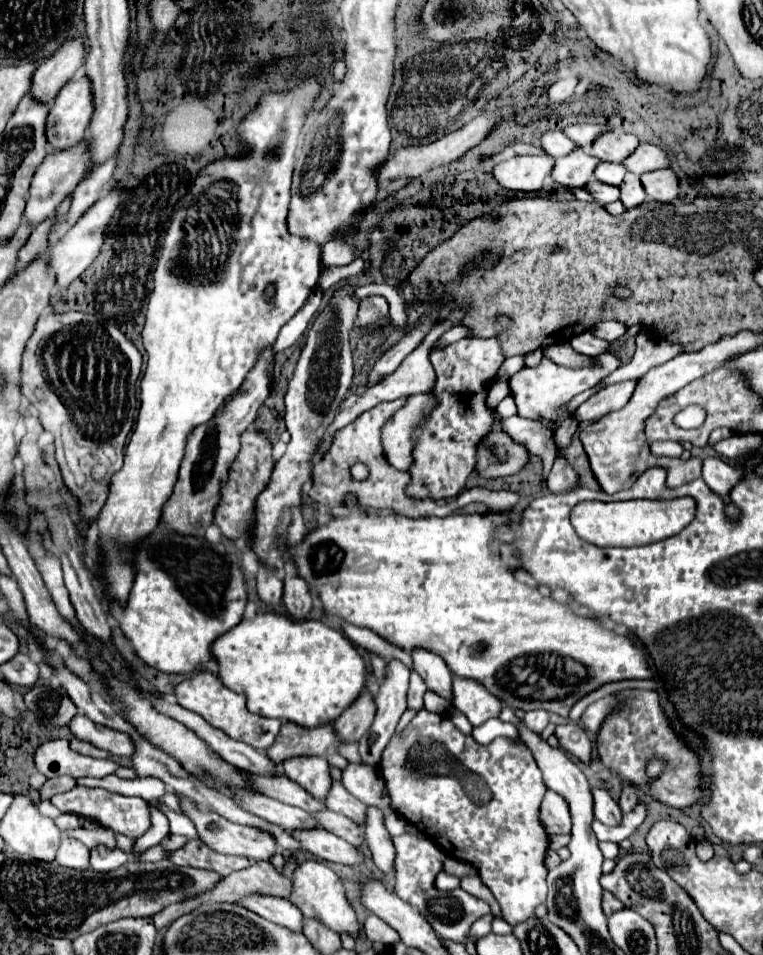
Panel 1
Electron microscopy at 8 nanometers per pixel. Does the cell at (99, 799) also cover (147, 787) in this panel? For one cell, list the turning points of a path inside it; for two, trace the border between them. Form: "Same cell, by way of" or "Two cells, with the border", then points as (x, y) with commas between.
Two cells, with the border (77, 785), (87, 786), (87, 788), (106, 789), (108, 790), (108, 792), (118, 793), (129, 797), (140, 797), (147, 803)

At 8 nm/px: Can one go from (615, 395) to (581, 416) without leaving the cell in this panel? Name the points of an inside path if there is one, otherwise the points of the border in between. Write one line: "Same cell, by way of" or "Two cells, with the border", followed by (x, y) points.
Same cell, by way of (599, 410)

